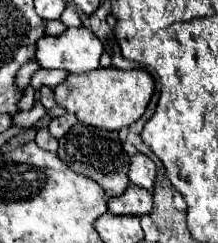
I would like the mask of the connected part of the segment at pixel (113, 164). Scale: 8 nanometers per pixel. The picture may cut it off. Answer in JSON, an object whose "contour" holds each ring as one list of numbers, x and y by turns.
{"contour":[[77,122,59,140,59,152,57,154,77,174,83,174,83,176,89,176,89,178,97,180,103,186,103,190,107,192,107,196,119,196,129,186,129,178,127,178,129,154,123,150,123,144,121,144,117,132,91,128,91,126,85,126,85,124]]}

